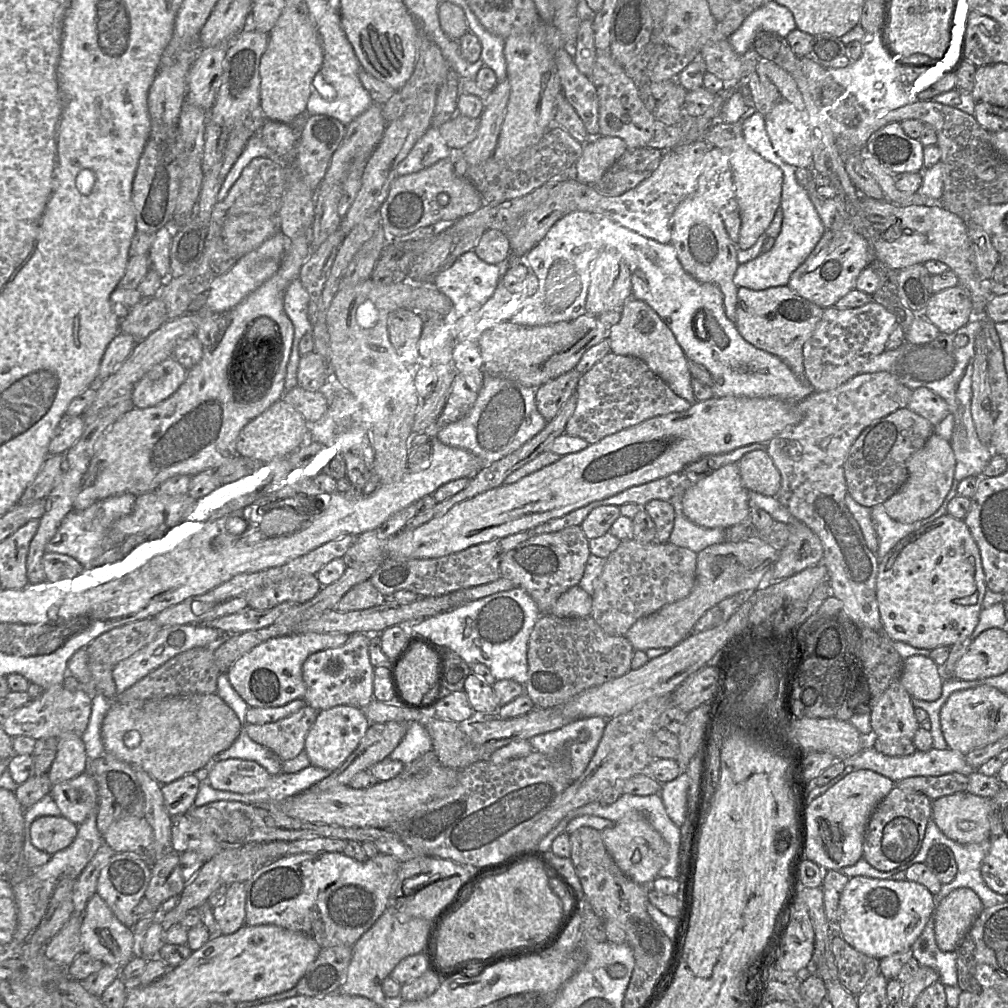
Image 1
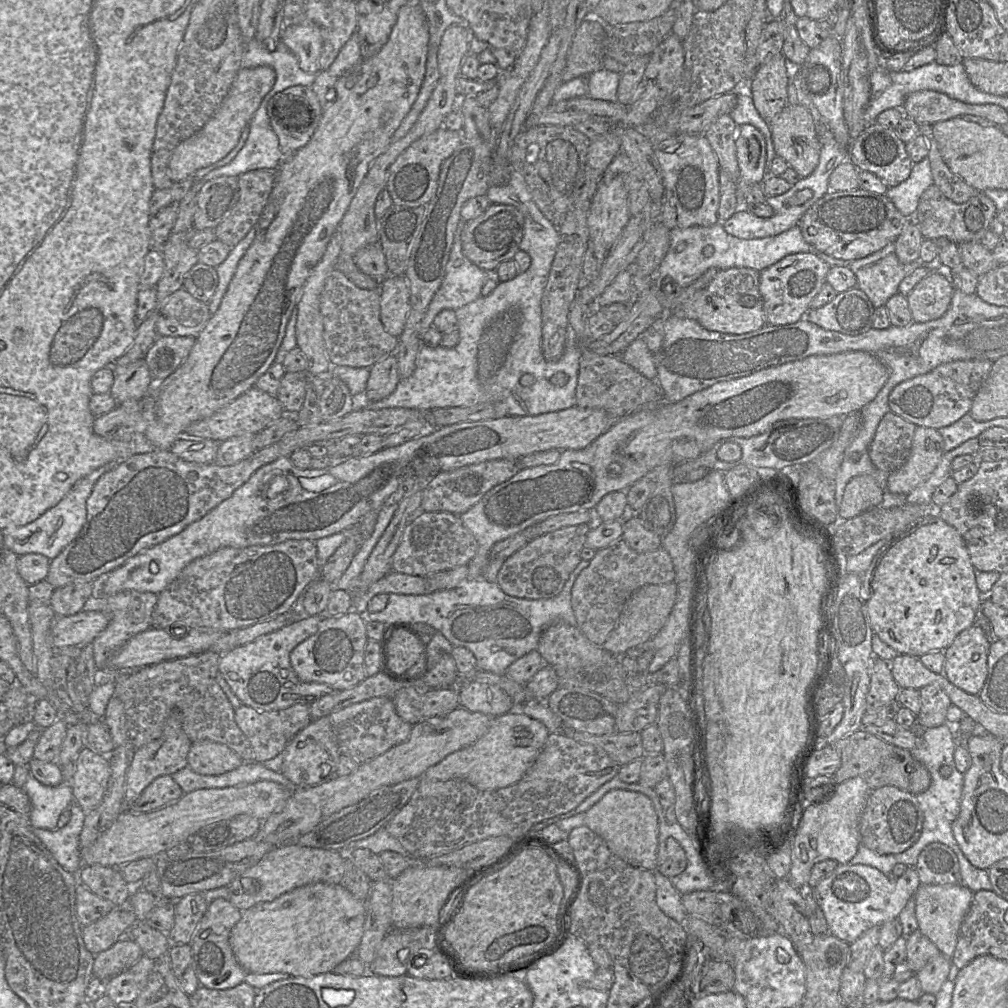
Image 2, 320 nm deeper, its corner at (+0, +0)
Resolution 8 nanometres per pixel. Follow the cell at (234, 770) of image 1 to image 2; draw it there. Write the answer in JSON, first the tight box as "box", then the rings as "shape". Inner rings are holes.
{"box":[187,740,244,775],"shape":[[[210,740],[191,742],[187,761],[194,772],[202,775],[220,775],[244,762],[227,745]]]}

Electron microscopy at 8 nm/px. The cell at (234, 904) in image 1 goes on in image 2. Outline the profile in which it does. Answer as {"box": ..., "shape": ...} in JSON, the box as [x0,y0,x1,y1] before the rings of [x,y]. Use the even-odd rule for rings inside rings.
{"box":[189,898,247,990],"shape":[[[217,898],[208,905],[189,943],[192,948],[194,970],[201,986],[225,990],[244,982],[247,972],[236,960],[229,943],[230,932],[241,916],[242,911],[227,899]]]}

